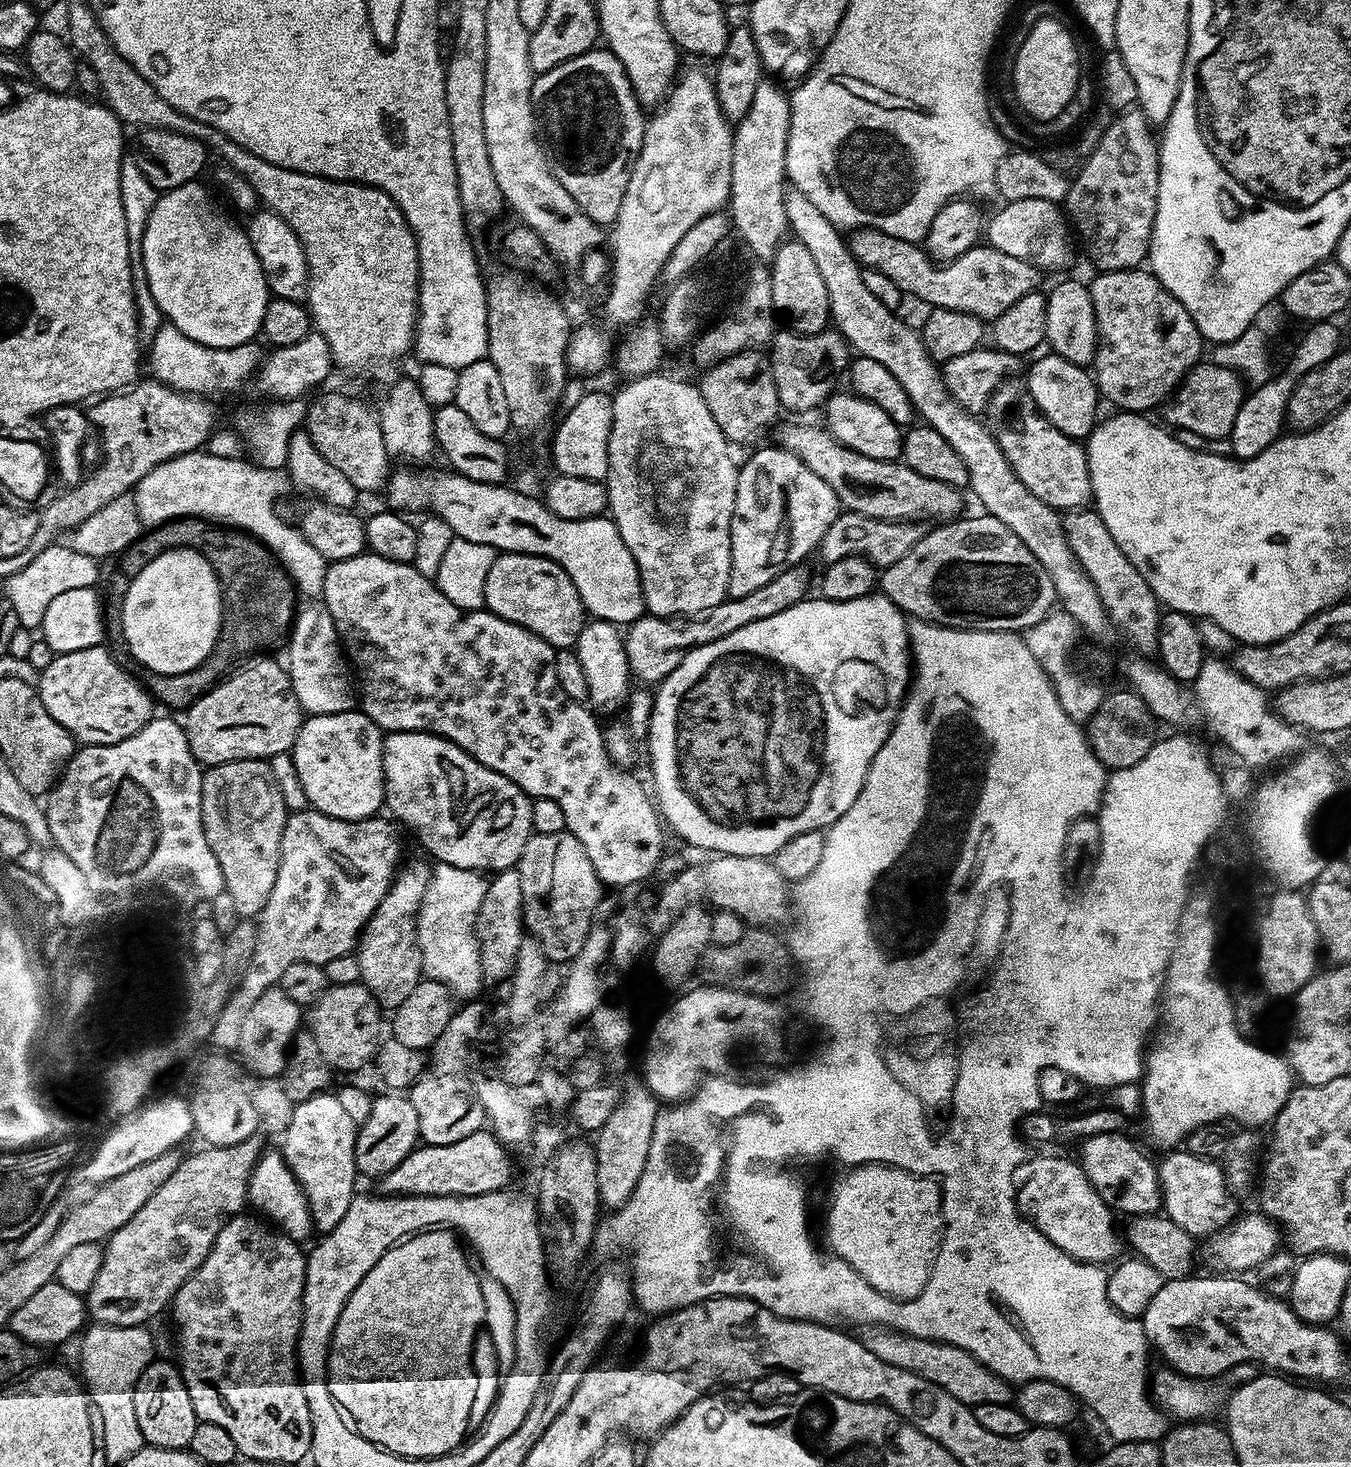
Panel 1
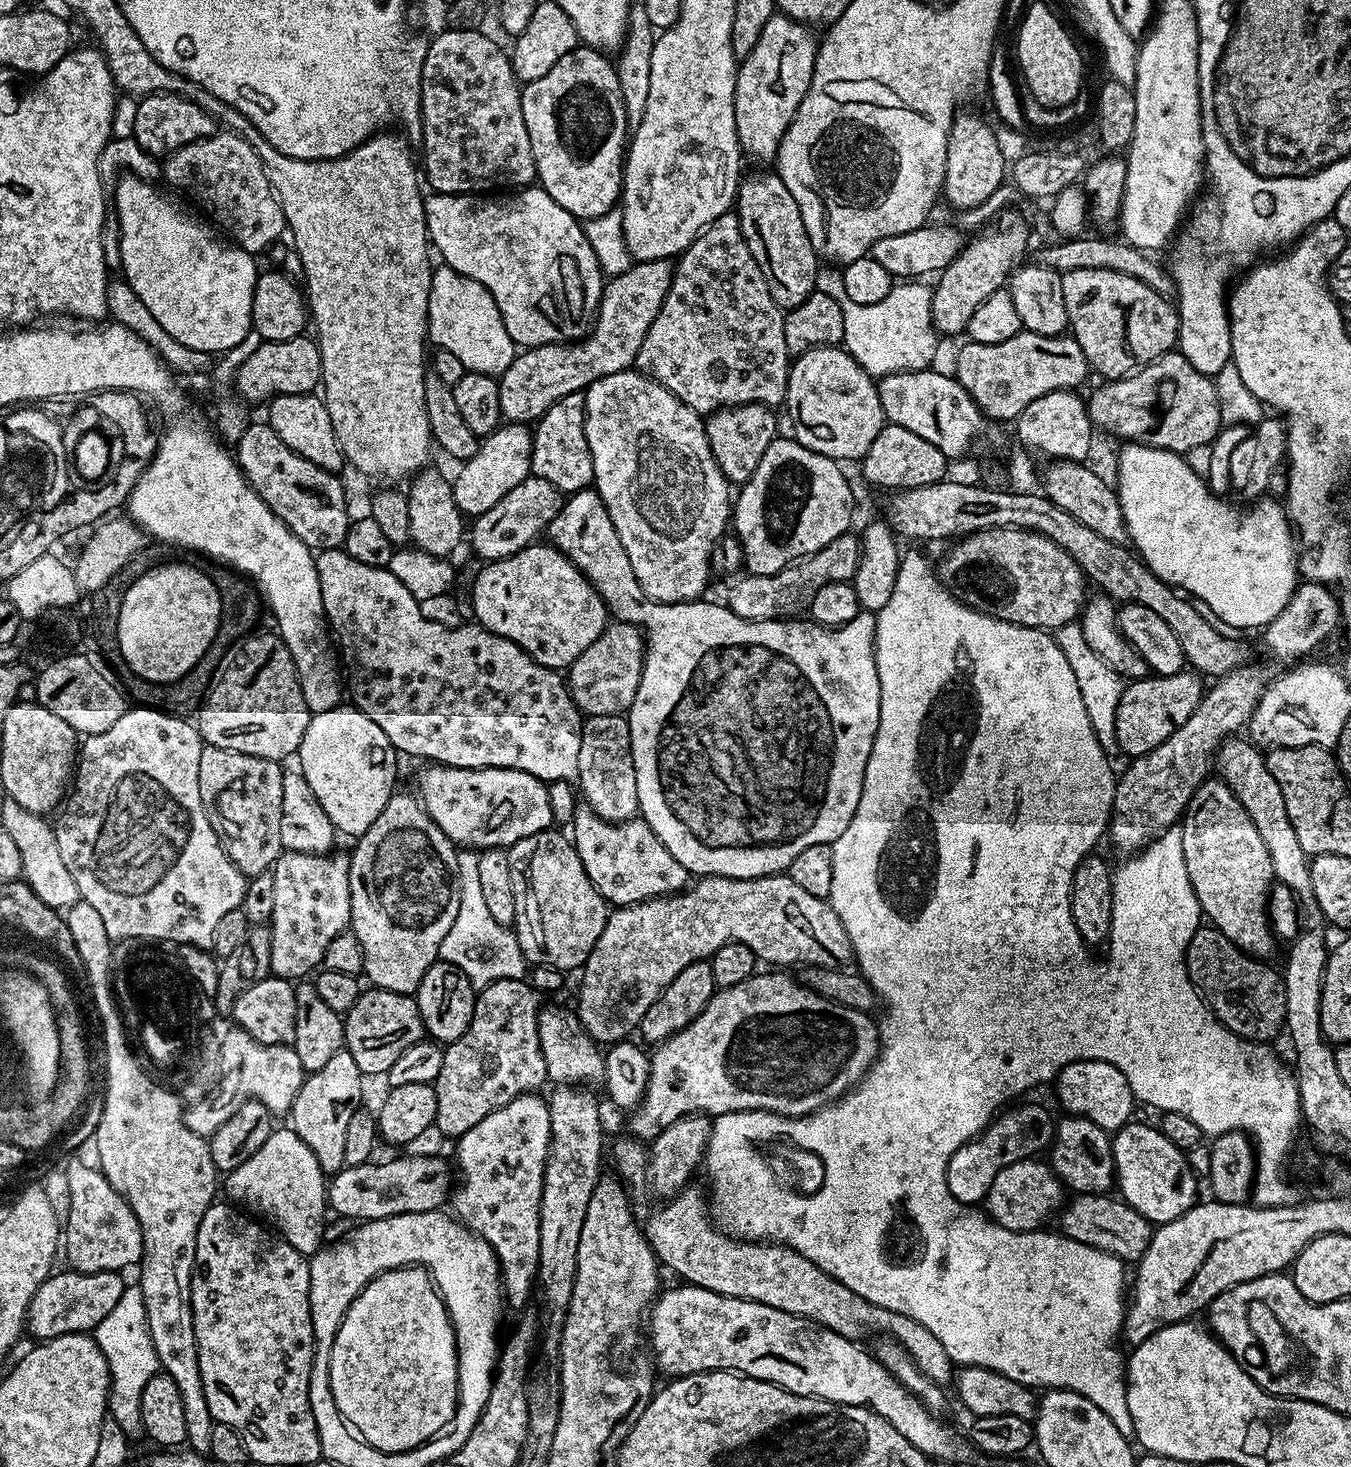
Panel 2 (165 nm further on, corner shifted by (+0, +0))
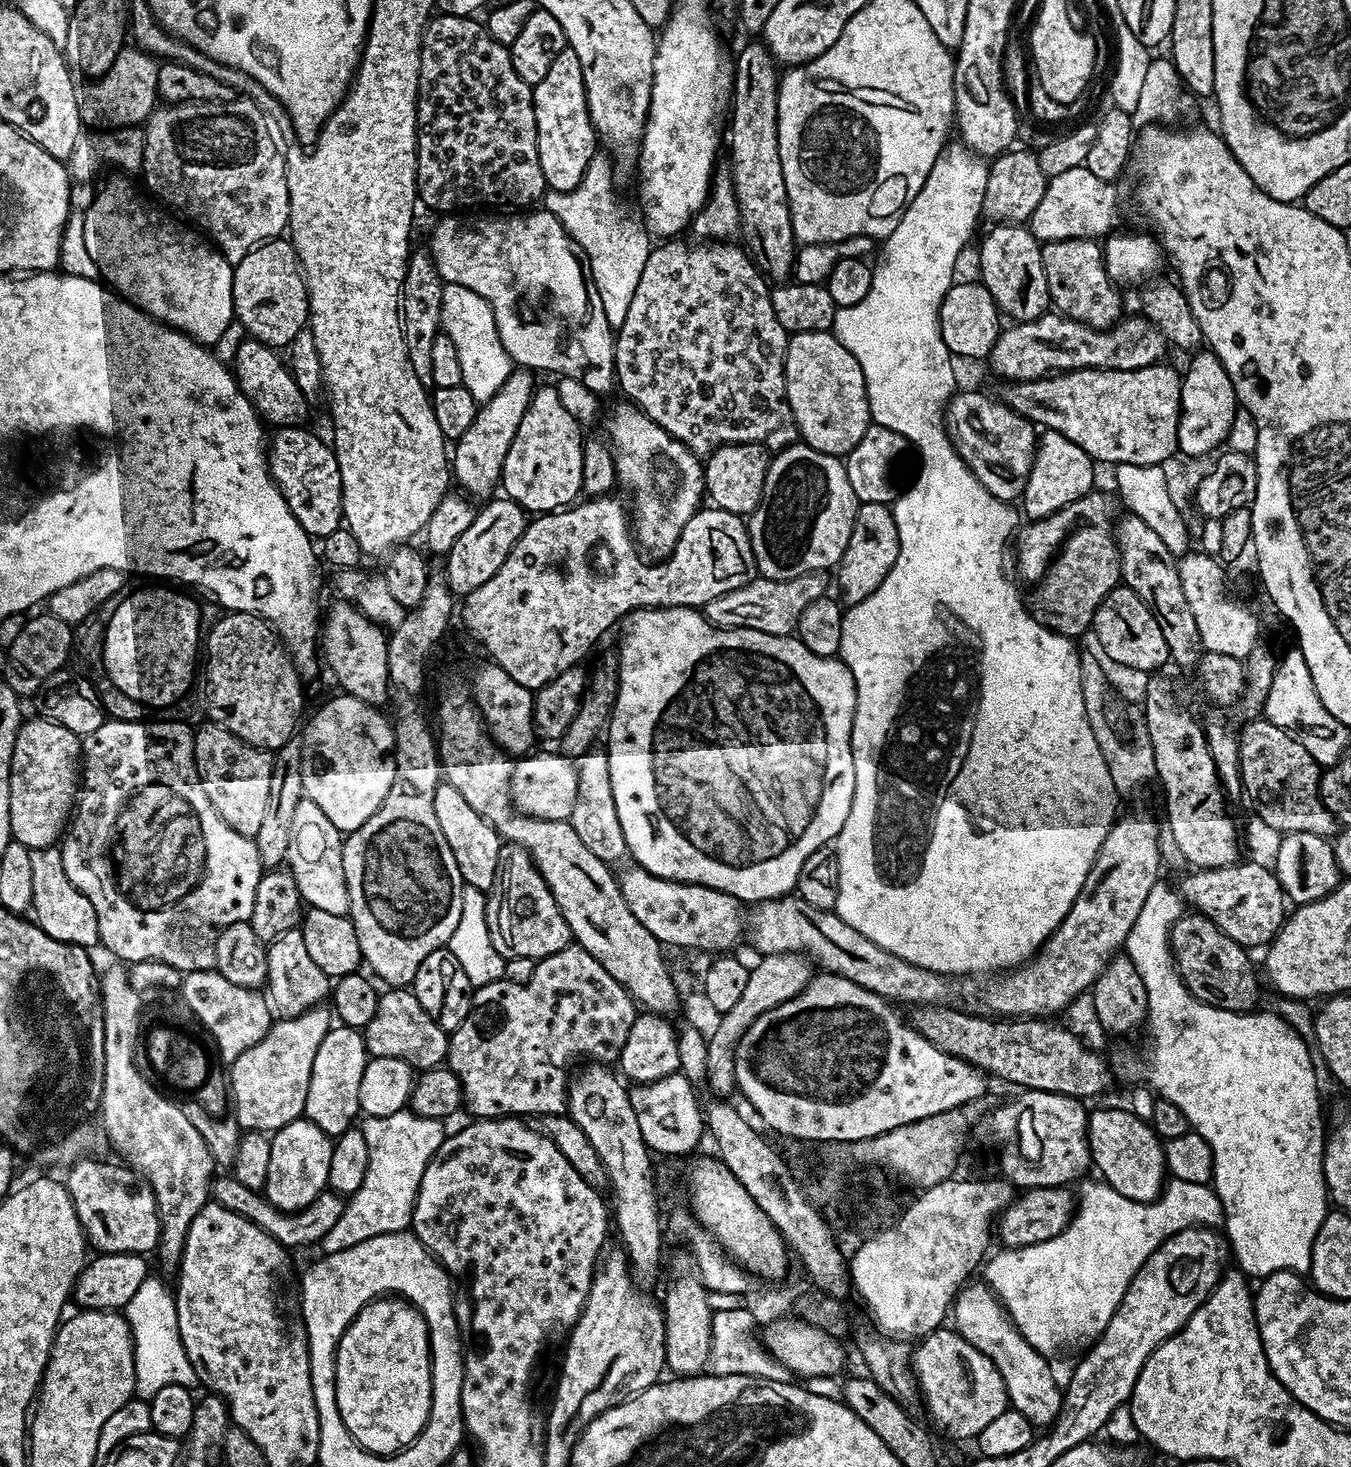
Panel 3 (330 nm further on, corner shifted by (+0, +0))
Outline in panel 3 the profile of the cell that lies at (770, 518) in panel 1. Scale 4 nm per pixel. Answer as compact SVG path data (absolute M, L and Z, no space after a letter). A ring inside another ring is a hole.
M803 442L779 449L768 461L760 504L746 520L757 573L766 580L789 580L802 574L835 569L846 550L846 542L850 542L857 507L854 490L850 490L850 478L846 478L846 470L837 457L822 454Z

